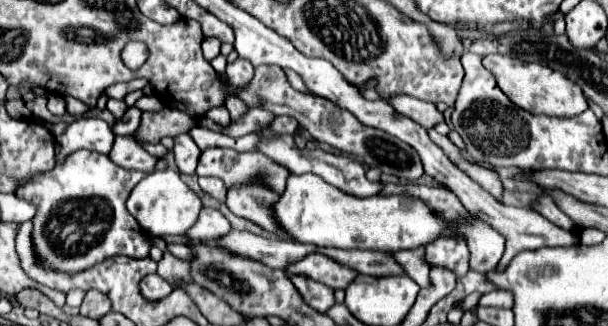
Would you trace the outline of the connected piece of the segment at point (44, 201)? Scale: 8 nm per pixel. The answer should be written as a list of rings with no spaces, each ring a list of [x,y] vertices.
[[[77,150],[75,154],[71,154],[71,158],[67,158],[67,162],[63,162],[63,166],[55,166],[51,172],[43,174],[43,178],[37,178],[37,182],[21,186],[17,196],[37,206],[33,226],[35,226],[35,250],[39,250],[39,262],[43,262],[43,266],[51,266],[53,270],[75,274],[115,254],[145,258],[153,248],[153,238],[145,228],[141,228],[141,224],[135,218],[131,218],[125,206],[131,190],[145,176],[147,172],[135,172],[115,166],[115,162],[111,162],[111,158],[107,158],[105,154],[93,150]]]

